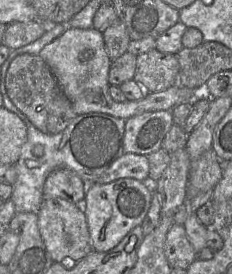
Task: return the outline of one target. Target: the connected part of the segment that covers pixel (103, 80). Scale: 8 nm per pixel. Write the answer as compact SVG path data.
M68 28L62 35L46 45L38 54L53 72L60 88L69 99L77 115L105 113L127 120L130 117L161 110L172 110L175 106L193 102L202 94L185 86L172 86L166 90L147 93L139 101L116 102L109 94L108 73L111 61L104 43L102 32L95 28Z

